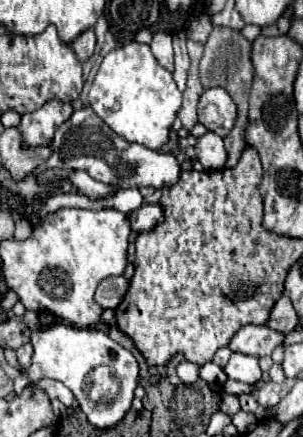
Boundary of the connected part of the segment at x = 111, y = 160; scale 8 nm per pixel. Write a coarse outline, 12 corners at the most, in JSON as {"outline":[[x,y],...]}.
{"outline":[[91,107],[65,121],[47,167],[117,189],[173,187],[181,163],[129,143]]}

